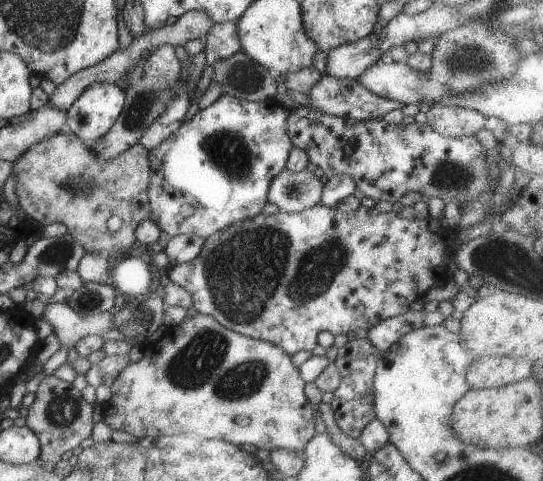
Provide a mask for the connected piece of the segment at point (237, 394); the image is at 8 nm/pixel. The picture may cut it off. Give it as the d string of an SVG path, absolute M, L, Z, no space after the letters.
M196 313L192 317L185 316L180 323L165 329L155 339L144 341L142 351L142 357L136 363L126 365L109 386L112 394L108 402L103 406L103 423L106 423L112 431L122 431L136 438L194 434L204 440L218 439L236 446L244 444L253 445L256 449L266 451L279 448L303 451L308 441L315 435L313 425L314 407L311 406L304 396L303 387L305 382L300 378L299 369L292 365L290 361L291 357L282 352L282 349L276 347L276 345L236 334L221 327L210 315Z

